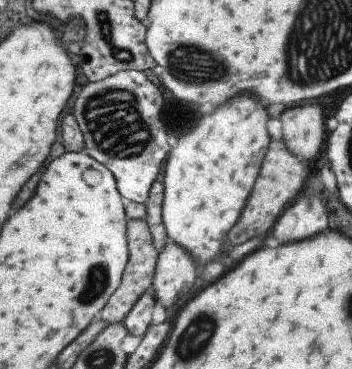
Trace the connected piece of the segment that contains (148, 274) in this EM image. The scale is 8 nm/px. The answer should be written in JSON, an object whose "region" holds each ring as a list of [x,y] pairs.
{"region":[[[129,220],[129,265],[126,266],[120,287],[112,294],[106,307],[102,309],[99,318],[106,320],[109,324],[119,324],[126,319],[132,311],[136,302],[148,291],[152,290],[157,263],[161,252],[154,243],[153,233],[150,231],[150,224],[146,220]]]}

